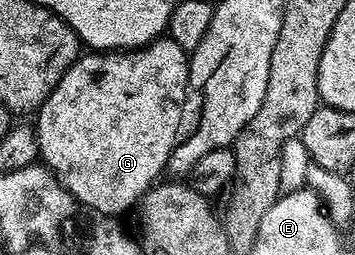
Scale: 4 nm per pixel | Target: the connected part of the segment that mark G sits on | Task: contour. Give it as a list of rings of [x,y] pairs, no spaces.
[[[161,36],[147,46],[141,46],[137,49],[127,52],[88,52],[76,59],[76,63],[68,69],[66,76],[58,80],[54,92],[40,106],[35,115],[34,129],[36,139],[40,145],[39,161],[47,166],[55,174],[56,178],[64,189],[71,192],[72,197],[76,199],[81,207],[89,206],[100,216],[120,216],[123,210],[128,210],[137,205],[140,199],[157,185],[160,173],[168,170],[168,161],[172,155],[172,149],[178,144],[176,133],[180,130],[180,121],[184,118],[184,101],[188,98],[188,86],[190,87],[190,75],[188,72],[188,60],[190,54],[178,46],[171,36]]]

